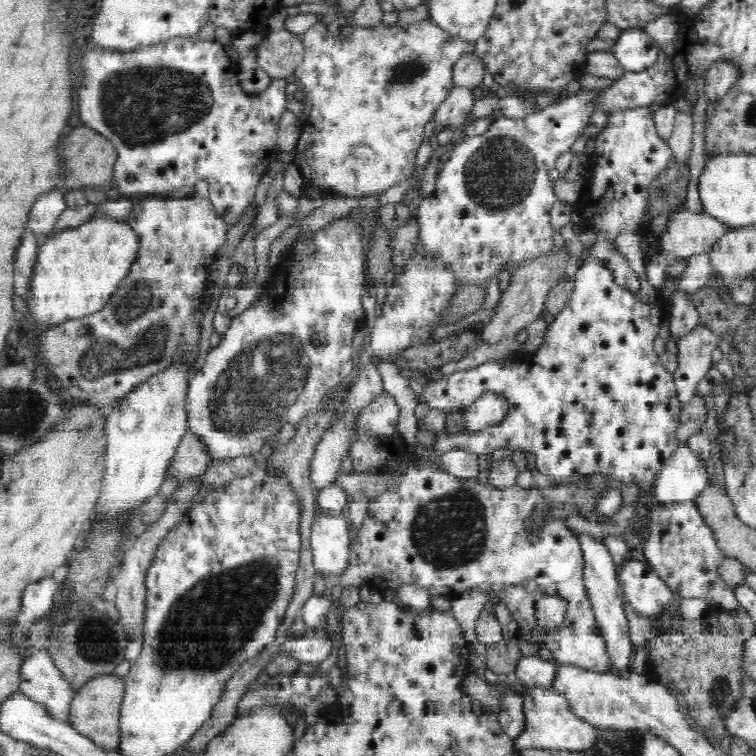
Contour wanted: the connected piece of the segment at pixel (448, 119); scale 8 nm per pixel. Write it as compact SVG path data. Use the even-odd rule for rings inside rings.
M454 85L449 89L446 100L443 100L436 109L434 120L436 124L457 128L468 120L468 114L472 112L474 103L471 89Z

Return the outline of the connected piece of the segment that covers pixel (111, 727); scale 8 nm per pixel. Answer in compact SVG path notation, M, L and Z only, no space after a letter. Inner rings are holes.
M102 674L83 685L77 692L70 708L70 718L66 720L76 731L88 737L98 747L110 751L118 751L121 743L121 707L125 696L125 680L116 674Z

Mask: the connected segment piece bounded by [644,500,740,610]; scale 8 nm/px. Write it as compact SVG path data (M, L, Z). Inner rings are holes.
M688 500L658 506L650 512L650 538L644 548L645 561L652 566L656 576L660 577L678 596L678 599L706 599L712 606L735 610L740 603L734 597L733 589L720 577L720 564L726 558L718 548L716 536L710 525L706 524L695 503Z

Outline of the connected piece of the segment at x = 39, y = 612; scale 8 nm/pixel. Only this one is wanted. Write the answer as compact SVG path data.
M46 577L38 582L29 584L23 591L21 611L16 621L23 627L30 627L50 612L55 604L55 596L59 583L53 577Z

